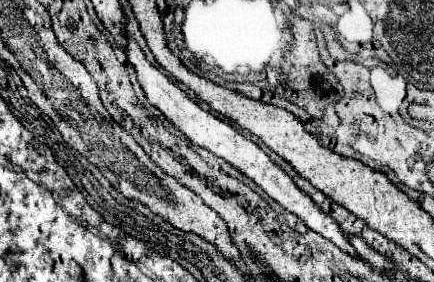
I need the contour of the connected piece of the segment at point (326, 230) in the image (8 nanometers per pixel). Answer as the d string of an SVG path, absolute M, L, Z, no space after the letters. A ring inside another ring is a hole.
M128 39L126 57L128 57L128 61L134 65L134 69L136 69L138 83L142 85L142 89L144 89L144 93L146 93L146 99L148 99L154 107L158 107L158 109L166 115L166 119L170 119L194 145L204 147L204 149L208 149L210 153L214 153L216 157L220 157L220 159L228 161L230 165L234 165L238 171L242 171L246 177L250 177L258 187L262 187L274 201L278 201L286 211L298 215L312 231L324 235L328 241L332 241L334 245L338 245L342 251L346 251L346 253L350 253L352 257L356 257L356 255L354 255L354 247L350 247L350 243L348 243L344 231L340 229L340 225L338 225L328 213L320 211L320 209L312 203L312 199L310 199L306 193L302 193L302 191L294 185L294 181L292 181L278 165L274 165L274 163L268 159L268 155L266 155L256 143L252 143L250 139L242 137L230 123L218 119L216 115L212 115L212 113L208 113L208 111L204 111L204 109L200 109L196 101L192 101L182 89L176 87L176 83L172 83L172 79L164 77L156 67L152 67L152 65L146 61L144 53L140 51L140 47L136 45L134 39Z

